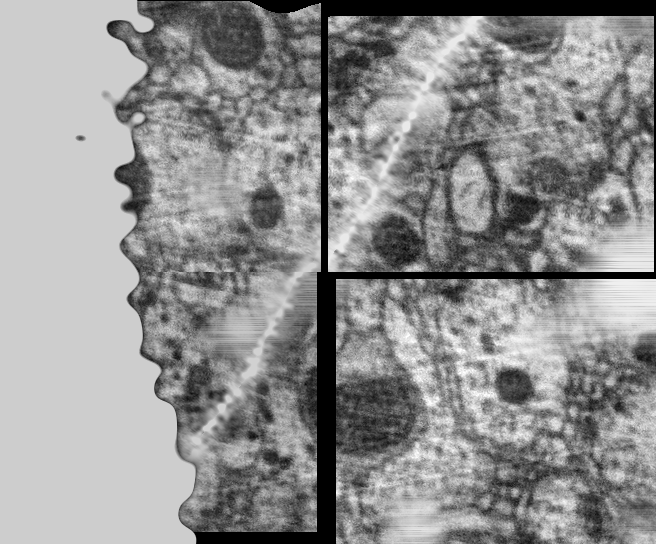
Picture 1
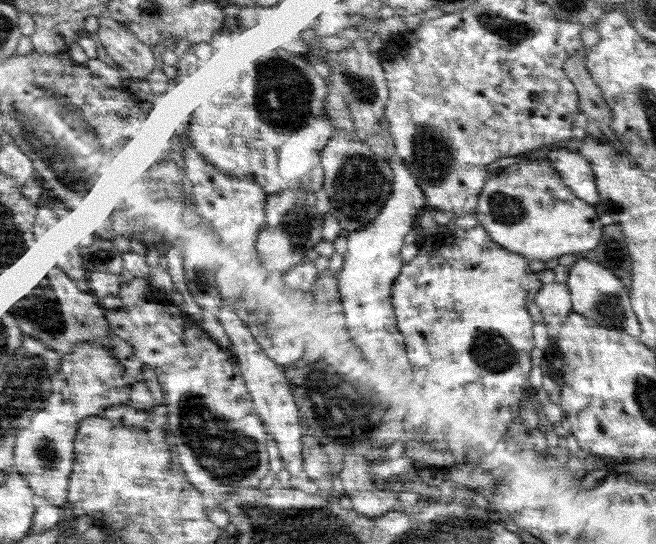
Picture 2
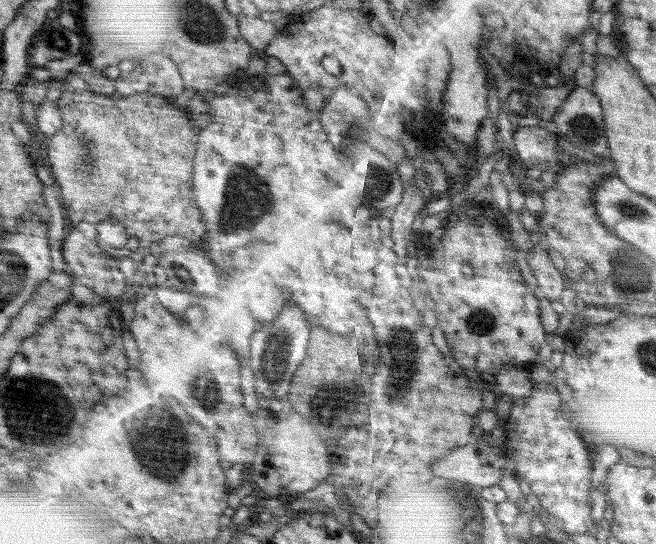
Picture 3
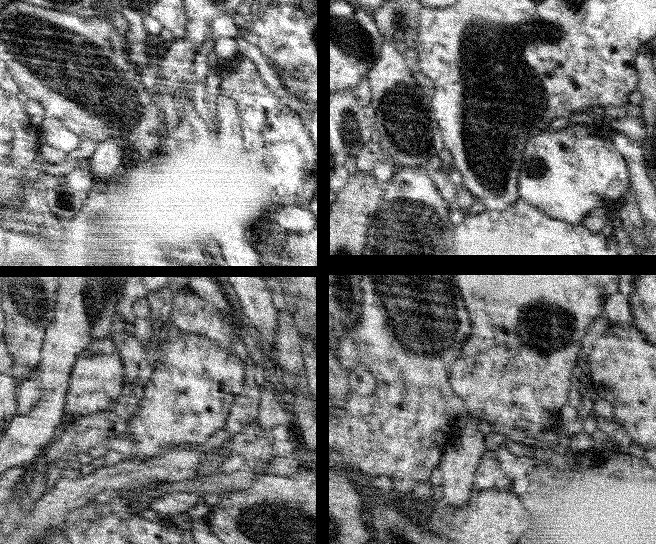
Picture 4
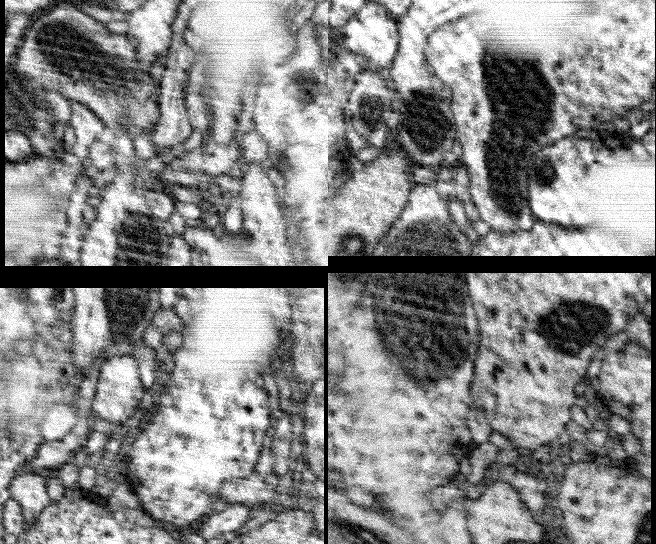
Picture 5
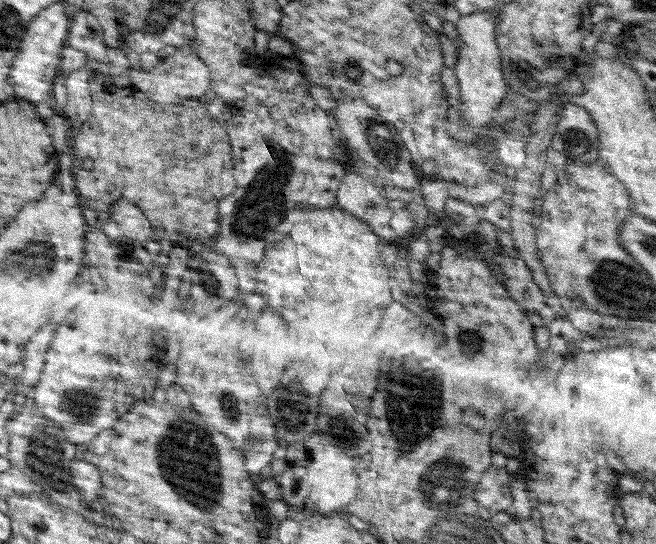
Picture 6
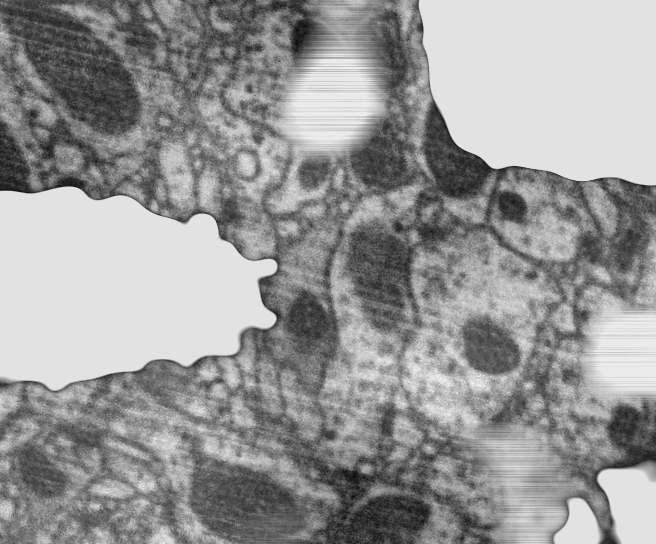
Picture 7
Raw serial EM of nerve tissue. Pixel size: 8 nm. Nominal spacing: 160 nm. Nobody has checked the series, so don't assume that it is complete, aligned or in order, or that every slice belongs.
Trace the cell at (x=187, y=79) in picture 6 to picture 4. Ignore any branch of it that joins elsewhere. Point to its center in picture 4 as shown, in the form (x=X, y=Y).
(x=171, y=11)

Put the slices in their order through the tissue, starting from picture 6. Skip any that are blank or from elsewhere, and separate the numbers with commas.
6, 3, 1, 2, 7, 4, 5

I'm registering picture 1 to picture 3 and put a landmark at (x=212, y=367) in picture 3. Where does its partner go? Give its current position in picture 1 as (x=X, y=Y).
(x=214, y=391)

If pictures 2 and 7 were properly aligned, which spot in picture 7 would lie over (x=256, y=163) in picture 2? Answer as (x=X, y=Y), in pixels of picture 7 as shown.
(x=274, y=129)

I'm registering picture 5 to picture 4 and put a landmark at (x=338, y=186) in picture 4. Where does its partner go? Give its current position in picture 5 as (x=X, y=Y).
(x=352, y=195)

